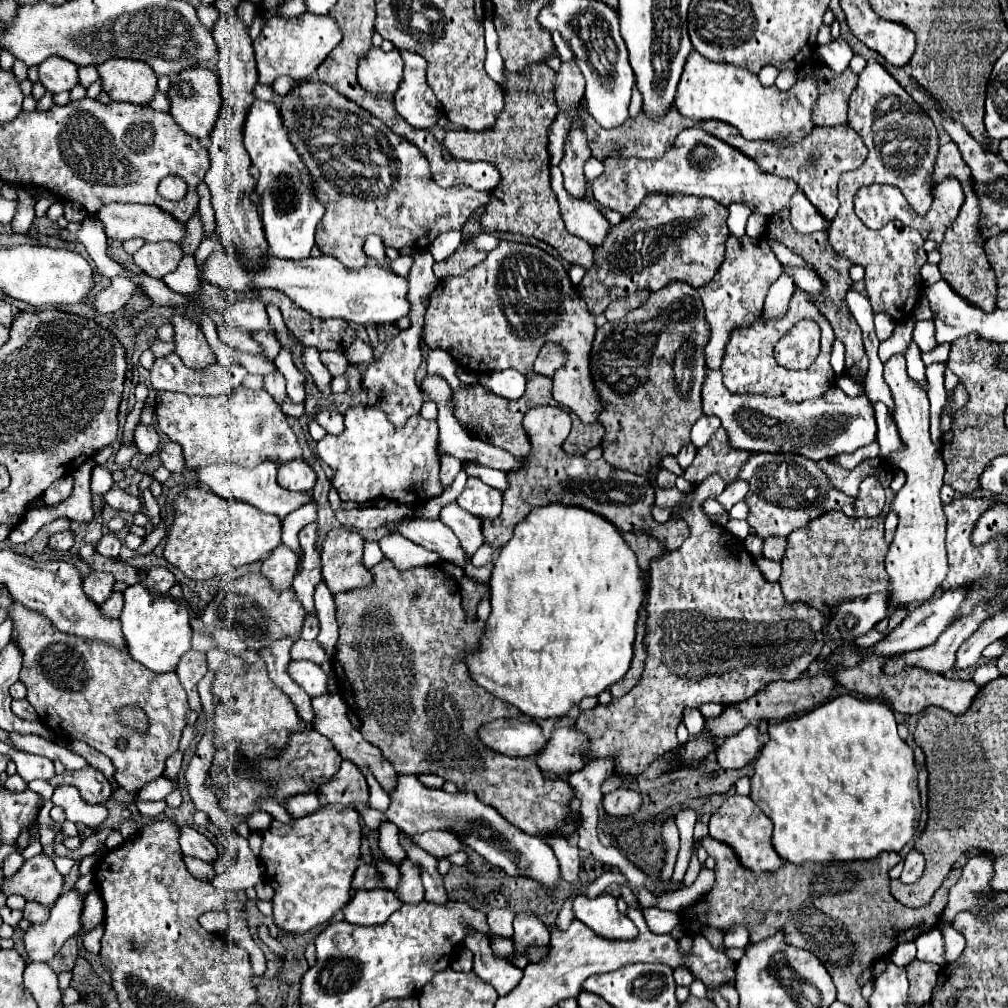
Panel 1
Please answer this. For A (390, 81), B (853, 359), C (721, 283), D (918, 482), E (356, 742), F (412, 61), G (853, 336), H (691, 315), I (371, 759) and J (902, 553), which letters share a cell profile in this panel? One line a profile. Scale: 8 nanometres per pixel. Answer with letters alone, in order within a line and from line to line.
A
B G
C
D J
E I
F
H

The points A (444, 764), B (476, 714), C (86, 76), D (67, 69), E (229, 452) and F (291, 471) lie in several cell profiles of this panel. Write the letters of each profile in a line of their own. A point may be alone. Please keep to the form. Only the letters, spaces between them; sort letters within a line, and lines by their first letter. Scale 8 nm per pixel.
A B
C
D
E
F

